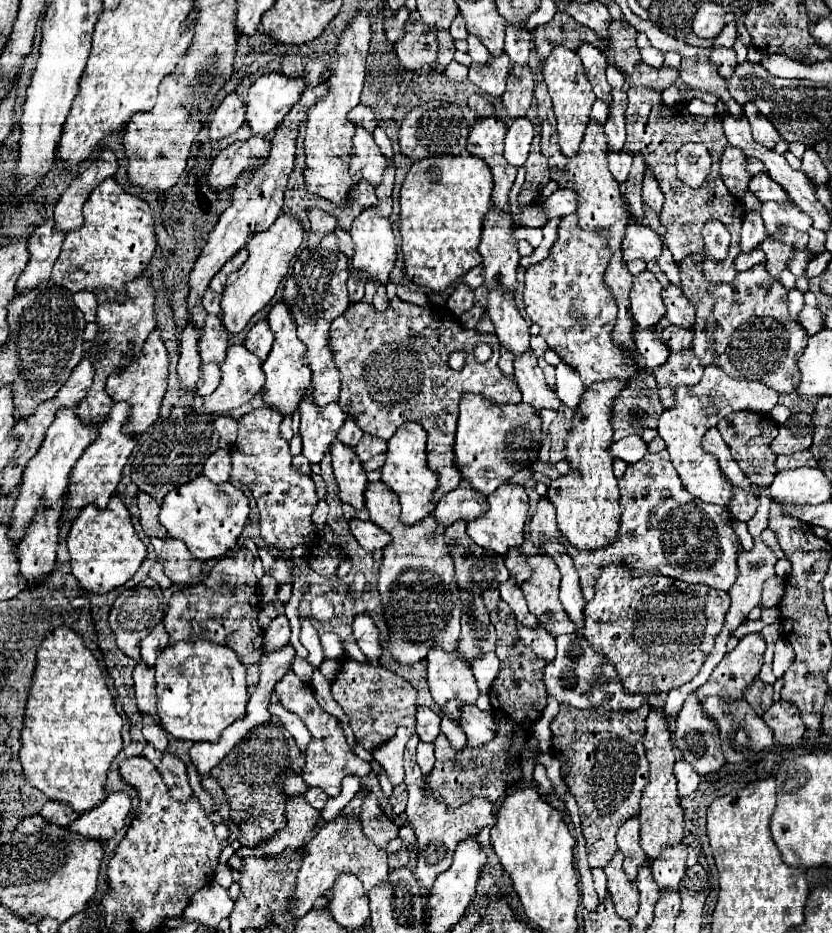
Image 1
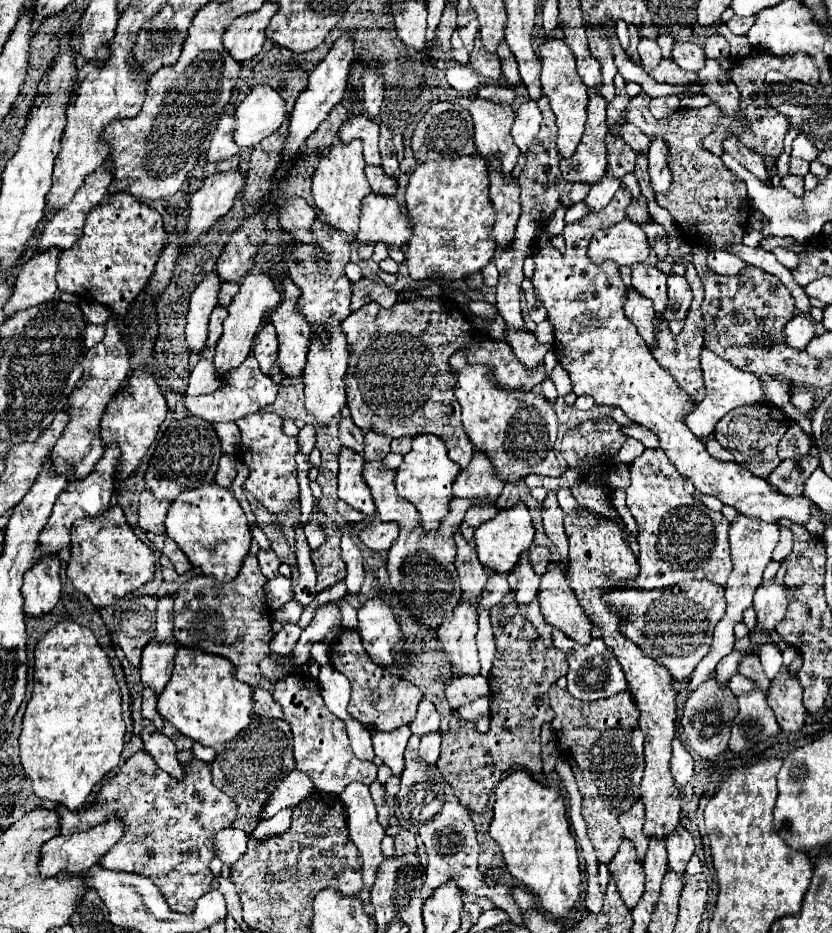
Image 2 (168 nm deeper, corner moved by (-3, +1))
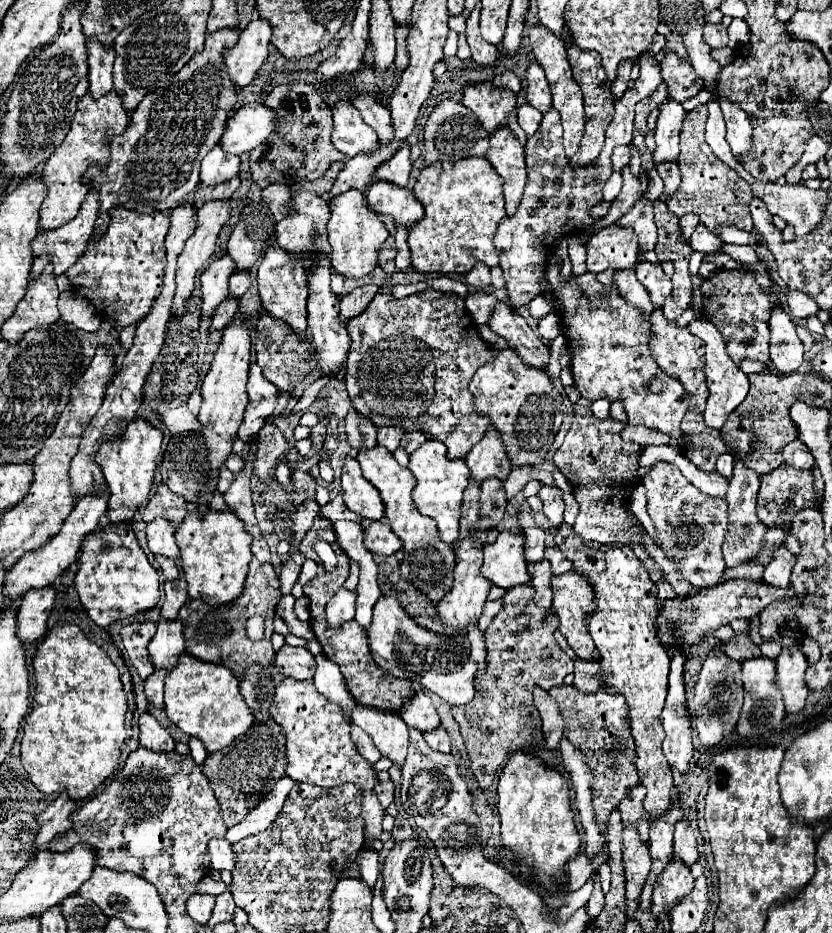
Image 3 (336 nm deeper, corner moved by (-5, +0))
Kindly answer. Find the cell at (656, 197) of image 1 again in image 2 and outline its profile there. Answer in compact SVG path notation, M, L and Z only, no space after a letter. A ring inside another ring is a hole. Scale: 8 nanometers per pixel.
M653 140L649 148L649 178L655 194L667 194L671 188L671 170L667 166L667 146L663 140Z

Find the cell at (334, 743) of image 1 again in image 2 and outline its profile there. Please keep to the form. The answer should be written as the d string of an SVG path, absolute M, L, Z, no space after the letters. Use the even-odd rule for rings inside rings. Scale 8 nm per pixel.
M289 674L283 680L275 682L273 698L283 708L285 720L291 724L297 768L311 776L319 792L339 796L351 782L373 784L377 780L377 766L353 756L349 736L345 732L345 722L327 710L319 692L319 684L315 680L303 674Z

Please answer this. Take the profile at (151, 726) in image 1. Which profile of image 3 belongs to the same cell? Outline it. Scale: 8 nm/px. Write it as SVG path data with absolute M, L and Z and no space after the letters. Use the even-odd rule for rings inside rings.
M155 669L153 675L145 679L145 695L157 707L163 707L163 679L167 673L165 669Z

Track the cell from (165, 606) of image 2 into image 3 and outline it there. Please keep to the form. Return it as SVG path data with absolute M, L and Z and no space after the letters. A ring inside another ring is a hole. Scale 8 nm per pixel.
M183 577L175 581L165 581L165 603L161 609L161 617L177 619L177 611L187 603L187 581Z

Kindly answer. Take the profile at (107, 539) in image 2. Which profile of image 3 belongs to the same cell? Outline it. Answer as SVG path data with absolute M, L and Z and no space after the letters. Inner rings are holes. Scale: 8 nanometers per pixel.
M113 525L113 527L107 527L105 531L87 535L83 541L79 565L81 567L75 575L75 587L77 587L81 605L85 607L87 615L99 627L109 627L111 623L115 623L119 619L127 619L137 613L145 613L145 611L153 609L159 601L159 575L147 561L135 533L127 525Z

